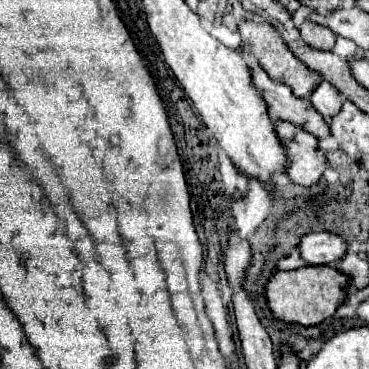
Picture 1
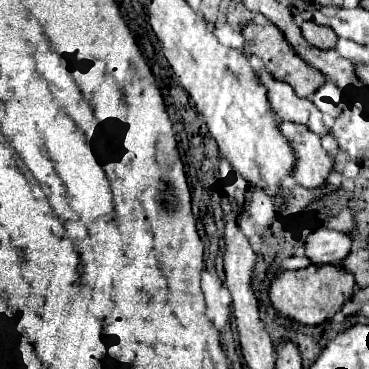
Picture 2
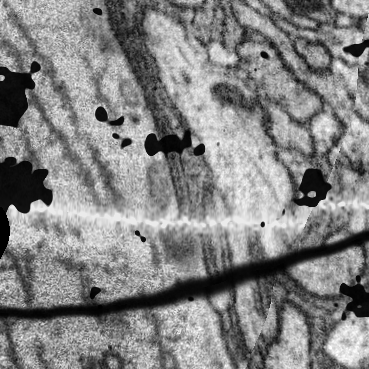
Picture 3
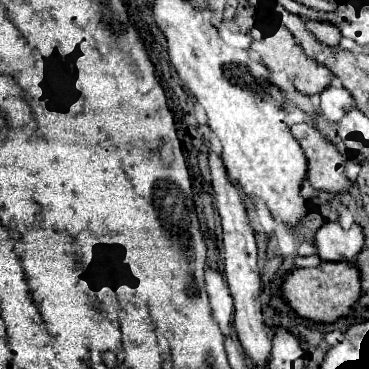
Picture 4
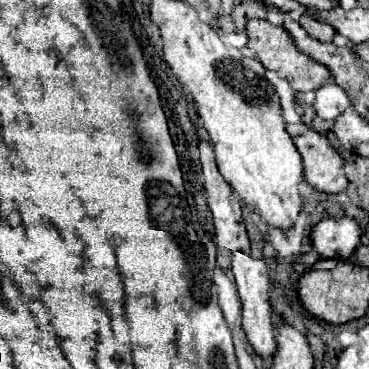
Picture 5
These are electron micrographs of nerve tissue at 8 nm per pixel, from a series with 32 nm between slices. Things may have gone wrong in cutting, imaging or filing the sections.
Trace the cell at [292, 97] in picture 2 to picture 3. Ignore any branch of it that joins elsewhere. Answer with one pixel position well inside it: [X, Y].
[280, 126]

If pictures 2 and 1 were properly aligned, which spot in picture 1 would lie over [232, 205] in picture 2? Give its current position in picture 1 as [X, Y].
[232, 205]

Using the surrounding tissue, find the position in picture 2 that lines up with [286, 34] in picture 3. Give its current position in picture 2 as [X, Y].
[295, 16]

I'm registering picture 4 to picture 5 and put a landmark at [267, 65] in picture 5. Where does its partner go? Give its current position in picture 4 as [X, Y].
[275, 67]

